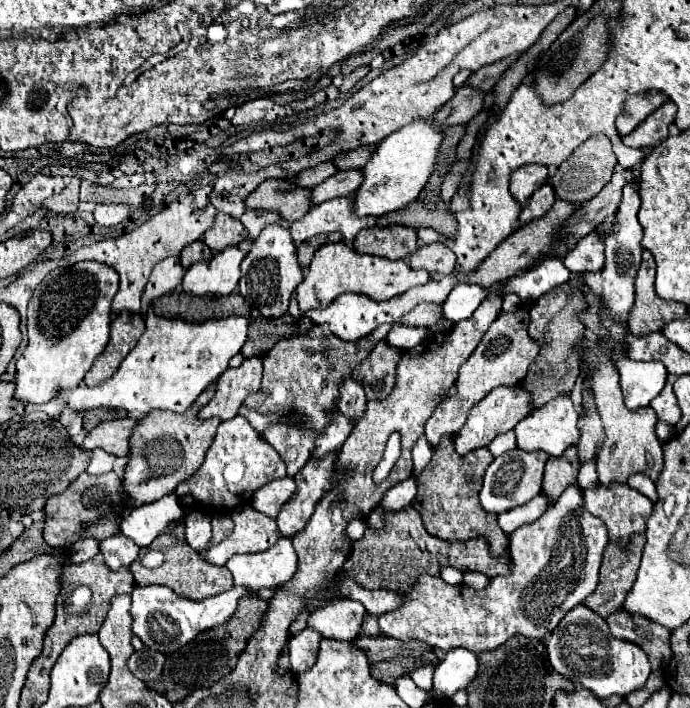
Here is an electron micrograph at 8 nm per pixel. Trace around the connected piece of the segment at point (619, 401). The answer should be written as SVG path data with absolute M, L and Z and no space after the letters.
M606 362L606 366L598 366L598 370L594 370L592 374L592 390L602 426L606 430L606 440L596 458L600 482L604 486L610 486L614 482L626 484L632 474L646 474L656 482L664 468L664 452L656 436L656 422L658 422L656 414L652 414L650 406L636 412L628 410L624 406L624 398L618 382L620 382L620 374L616 366L610 366L610 362Z

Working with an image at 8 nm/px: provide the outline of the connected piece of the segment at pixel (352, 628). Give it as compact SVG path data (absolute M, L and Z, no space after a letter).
M342 598L330 600L322 608L316 608L308 616L308 628L320 632L324 638L354 640L362 626L366 608L360 602Z

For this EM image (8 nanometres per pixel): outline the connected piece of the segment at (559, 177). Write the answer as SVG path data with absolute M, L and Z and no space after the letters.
M604 134L590 136L588 142L578 146L578 150L574 150L570 154L570 158L566 162L562 162L562 166L556 170L556 174L552 178L556 198L570 200L574 204L588 202L590 198L594 198L594 194L598 194L610 182L614 166L616 166L616 156L612 152L610 140Z

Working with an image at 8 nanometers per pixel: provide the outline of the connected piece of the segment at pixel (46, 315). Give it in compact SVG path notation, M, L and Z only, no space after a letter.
M78 262L68 268L56 268L36 286L28 302L28 346L16 362L16 400L44 404L50 396L74 390L84 380L92 362L108 344L110 302L116 290L118 274L100 262Z

